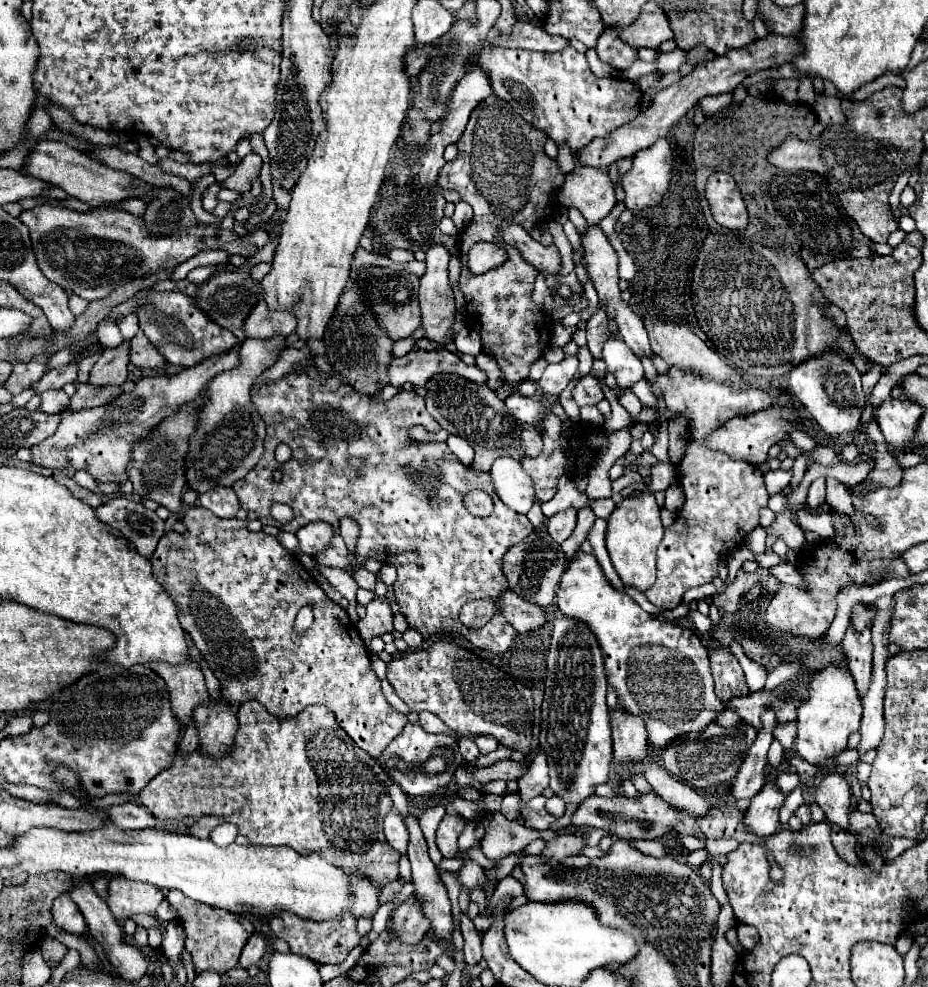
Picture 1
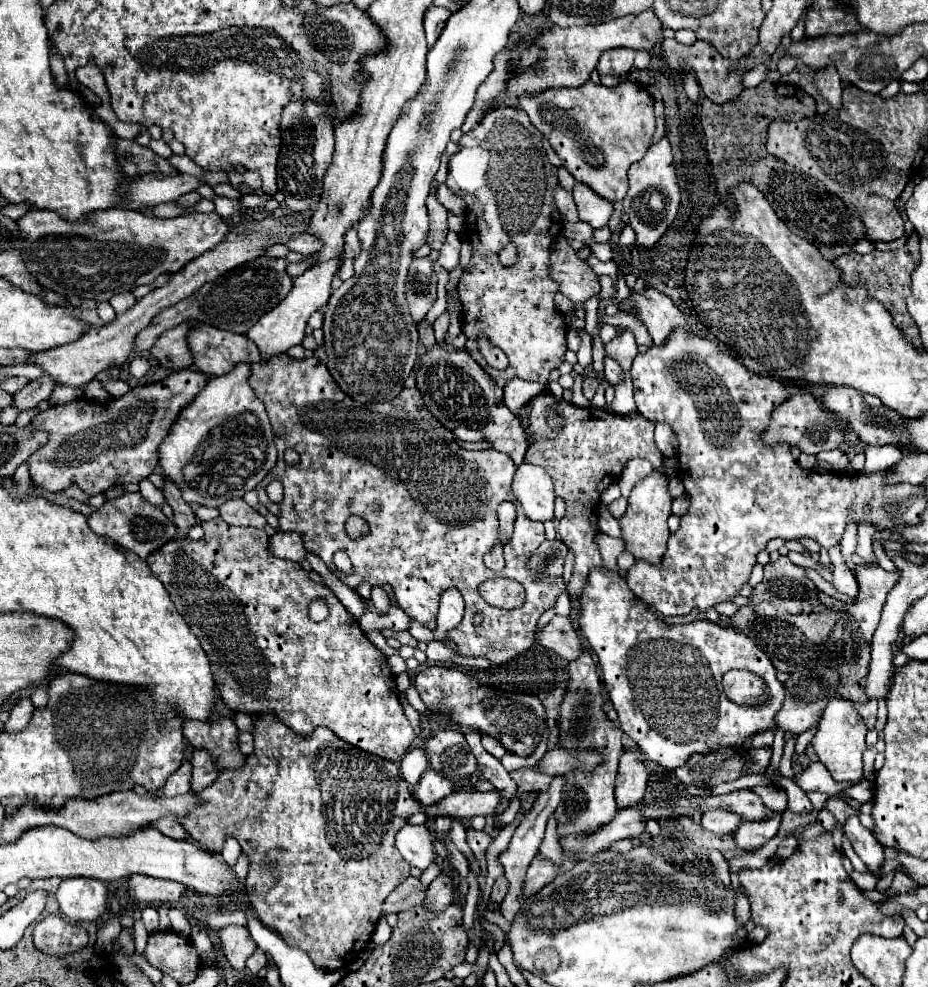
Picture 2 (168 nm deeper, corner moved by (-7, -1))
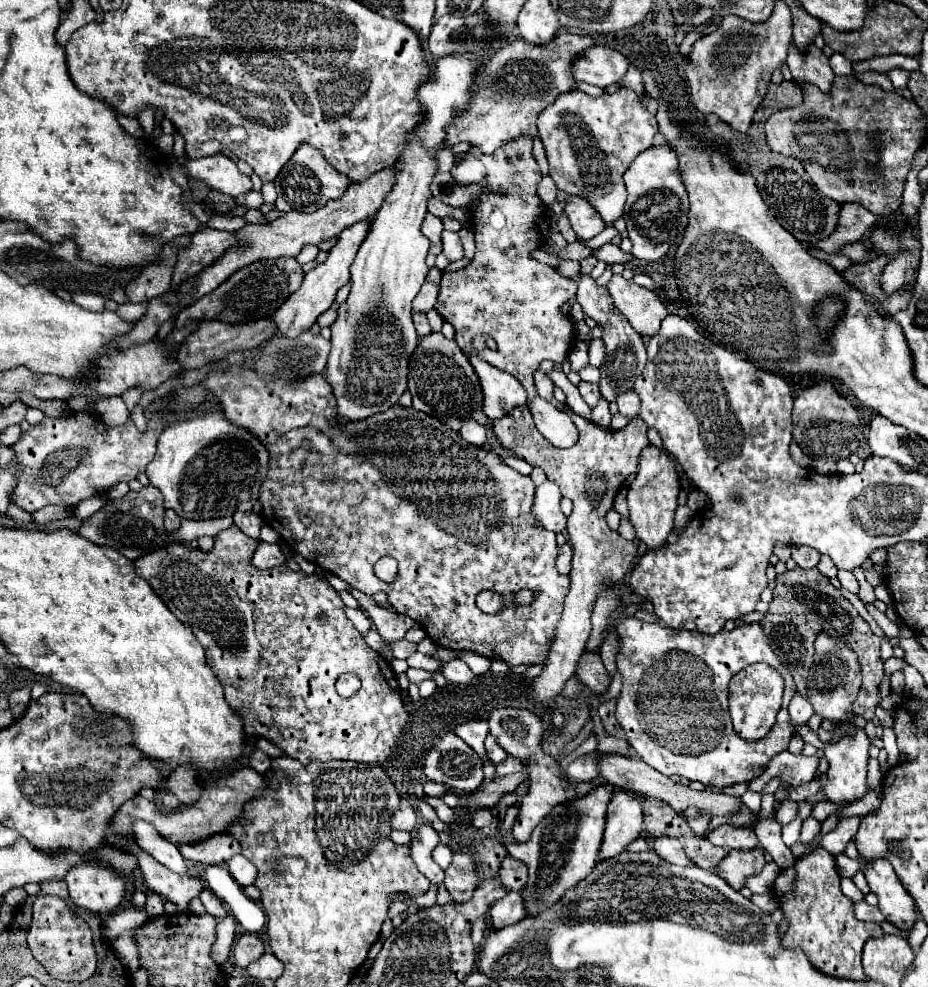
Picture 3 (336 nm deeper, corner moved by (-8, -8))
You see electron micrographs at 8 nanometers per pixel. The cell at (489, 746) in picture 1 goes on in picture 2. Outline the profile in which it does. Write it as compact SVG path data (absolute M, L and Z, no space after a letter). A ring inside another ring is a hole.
M481 734L481 742L483 742L483 748L485 748L489 754L493 754L495 758L503 758L505 748L503 748L493 736L489 736L489 734Z

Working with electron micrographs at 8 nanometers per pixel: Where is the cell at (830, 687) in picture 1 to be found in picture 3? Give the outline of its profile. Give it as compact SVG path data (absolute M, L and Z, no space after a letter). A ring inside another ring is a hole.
M854 725L854 733L852 735L842 735L836 743L828 741L822 743L822 753L828 759L828 781L824 785L824 795L828 801L836 801L836 803L852 803L856 799L862 799L866 795L866 765L868 765L868 735L862 727Z

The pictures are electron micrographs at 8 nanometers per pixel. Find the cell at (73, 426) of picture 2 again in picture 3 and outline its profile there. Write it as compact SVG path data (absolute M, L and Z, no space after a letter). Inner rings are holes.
M72 413L68 417L44 417L38 425L34 425L30 431L22 433L22 439L14 445L18 463L22 465L22 473L18 475L18 485L12 491L10 499L26 509L28 513L34 513L46 505L62 505L62 507L76 507L80 501L90 499L98 493L108 491L116 483L128 483L136 479L138 473L144 473L148 463L154 459L158 437L164 429L164 413L154 413L148 419L148 429L142 433L134 425L132 419L128 419L124 425L106 425L102 419L98 419L96 413Z

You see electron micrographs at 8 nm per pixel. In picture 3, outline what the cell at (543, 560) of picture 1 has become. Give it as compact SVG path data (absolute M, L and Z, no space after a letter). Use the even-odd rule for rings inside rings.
M566 543L558 549L558 557L556 557L556 569L562 575L570 573L570 559L572 559L572 547Z

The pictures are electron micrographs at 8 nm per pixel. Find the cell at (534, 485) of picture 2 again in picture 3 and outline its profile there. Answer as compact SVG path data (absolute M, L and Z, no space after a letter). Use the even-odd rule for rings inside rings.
M544 481L536 487L532 513L534 519L548 531L562 533L566 529L566 517L560 511L560 489L554 481Z

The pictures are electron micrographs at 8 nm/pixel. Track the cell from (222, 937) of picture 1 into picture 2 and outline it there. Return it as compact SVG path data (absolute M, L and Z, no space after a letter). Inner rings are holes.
M225 926L223 930L219 930L219 940L229 964L235 970L243 970L245 960L257 950L257 944L253 942L245 926Z

